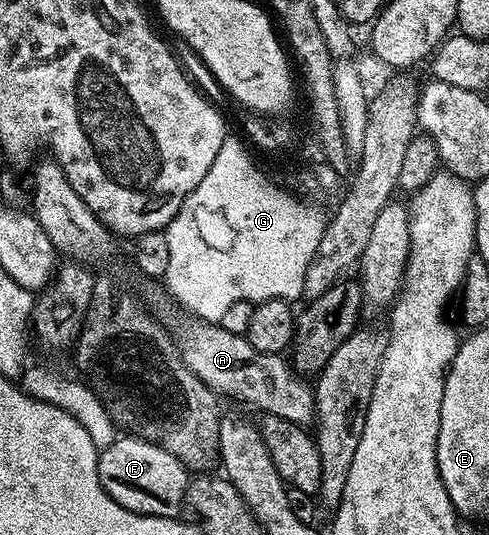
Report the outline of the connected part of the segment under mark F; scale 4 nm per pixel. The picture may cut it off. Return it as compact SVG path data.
M129 433L116 437L112 445L99 450L98 472L106 492L117 503L124 505L124 509L135 511L137 515L155 515L165 519L183 514L191 476L187 467L172 457L172 453L160 449L160 445Z

